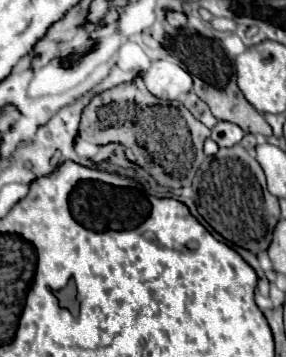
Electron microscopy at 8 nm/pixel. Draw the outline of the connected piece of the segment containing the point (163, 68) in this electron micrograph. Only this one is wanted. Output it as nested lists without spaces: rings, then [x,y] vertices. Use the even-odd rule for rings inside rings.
[[[164,59],[152,63],[152,67],[144,73],[144,83],[154,97],[164,101],[178,99],[182,93],[188,93],[192,89],[190,73],[180,65]]]

